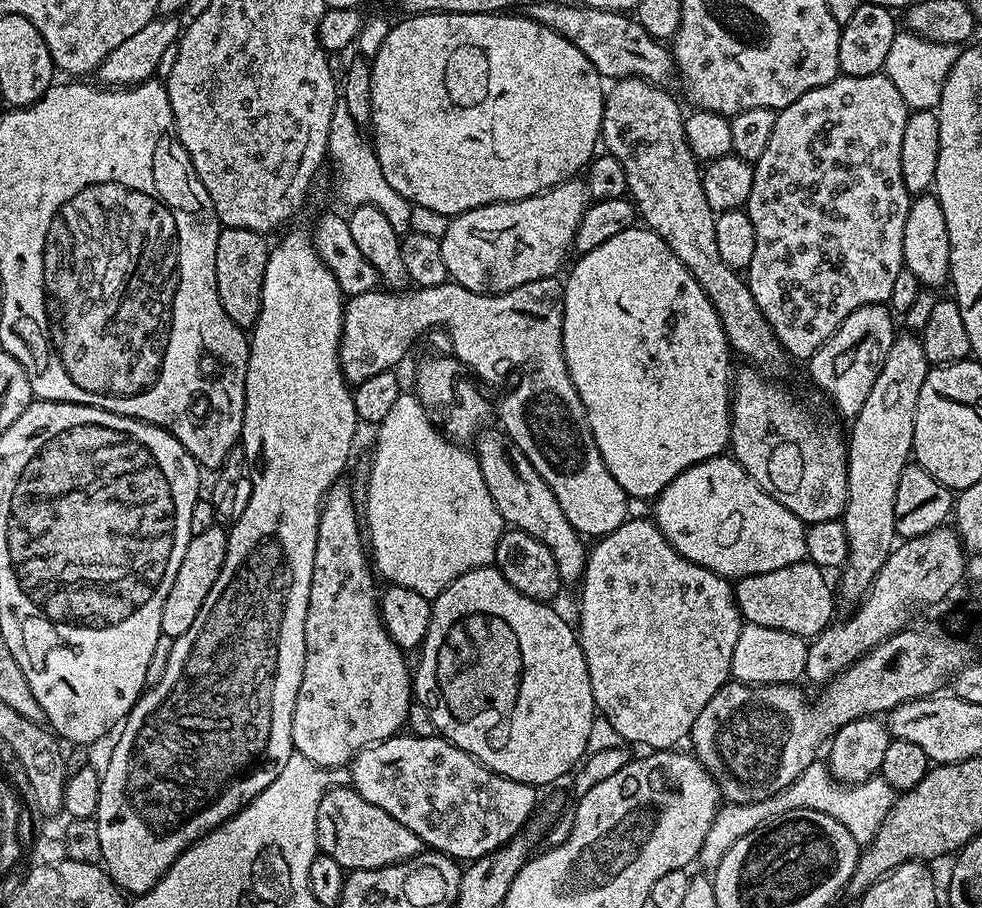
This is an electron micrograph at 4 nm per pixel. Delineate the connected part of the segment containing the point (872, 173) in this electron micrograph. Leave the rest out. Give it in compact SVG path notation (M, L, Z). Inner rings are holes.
M879 72L869 76L837 75L826 86L818 86L802 98L790 102L790 106L779 109L774 122L774 134L770 138L762 158L754 161L752 173L754 186L750 190L750 198L746 211L750 222L754 222L754 258L750 258L750 266L746 269L746 279L750 286L750 294L754 294L754 302L758 302L758 310L766 314L766 322L774 330L778 342L782 342L789 357L796 356L801 362L812 359L819 348L838 330L838 326L854 310L867 304L888 304L890 290L898 279L898 274L905 271L902 238L906 230L908 208L913 197L906 190L906 182L902 182L902 133L906 131L906 122L910 115L908 103L898 94L894 82Z

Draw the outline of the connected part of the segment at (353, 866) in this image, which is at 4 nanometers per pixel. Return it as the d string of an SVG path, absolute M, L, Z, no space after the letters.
M333 786L325 792L318 806L316 846L346 870L374 870L401 864L403 860L413 860L426 848L414 830L406 830L402 822L390 818L386 810L378 810L374 802L366 802L351 786Z

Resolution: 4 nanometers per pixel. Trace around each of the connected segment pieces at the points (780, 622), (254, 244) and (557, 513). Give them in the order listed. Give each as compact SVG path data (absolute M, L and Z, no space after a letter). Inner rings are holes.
M809 560L767 571L765 574L741 577L734 586L736 604L741 617L749 624L786 630L805 640L819 636L834 616L834 590L828 584L825 571Z
M221 227L216 255L216 281L222 310L240 328L250 330L256 325L262 306L262 278L266 278L266 262L270 251L265 237L245 228Z
M485 431L479 437L474 452L480 462L486 490L490 490L490 498L494 498L498 514L502 514L505 525L538 538L538 542L542 542L542 546L546 546L546 550L554 554L554 566L558 566L558 574L565 585L579 585L584 579L584 567L588 561L589 549L586 547L585 537L574 530L574 526L570 526L570 518L562 514L562 506L558 498L554 498L554 490L550 490L538 470L530 466L530 458L526 458L526 454L515 447L510 451L508 437L503 431L495 431Z

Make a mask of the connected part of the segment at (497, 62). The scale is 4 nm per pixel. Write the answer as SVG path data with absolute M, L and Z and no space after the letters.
M427 12L421 16L409 15L404 19L408 20L400 20L397 24L395 22L389 27L386 42L382 42L378 54L370 62L372 70L372 77L370 78L370 102L372 103L370 130L372 130L373 137L371 136L371 139L374 141L374 151L382 166L382 174L386 178L386 182L390 182L390 186L394 186L394 190L398 190L398 194L402 194L402 198L406 198L409 204L436 210L438 213L451 218L460 216L462 213L470 211L471 208L481 208L487 204L503 204L506 200L524 200L528 196L537 196L539 192L553 188L556 184L562 183L563 180L573 179L577 174L583 173L587 169L590 161L597 155L598 145L601 143L600 127L603 122L606 84L598 74L598 70L594 70L590 58L586 58L586 54L582 54L582 50L578 50L578 46L574 46L569 40L562 38L562 34L554 34L554 30L528 19L527 15L524 14L497 14L494 12L487 12L486 14L442 14L441 12Z

